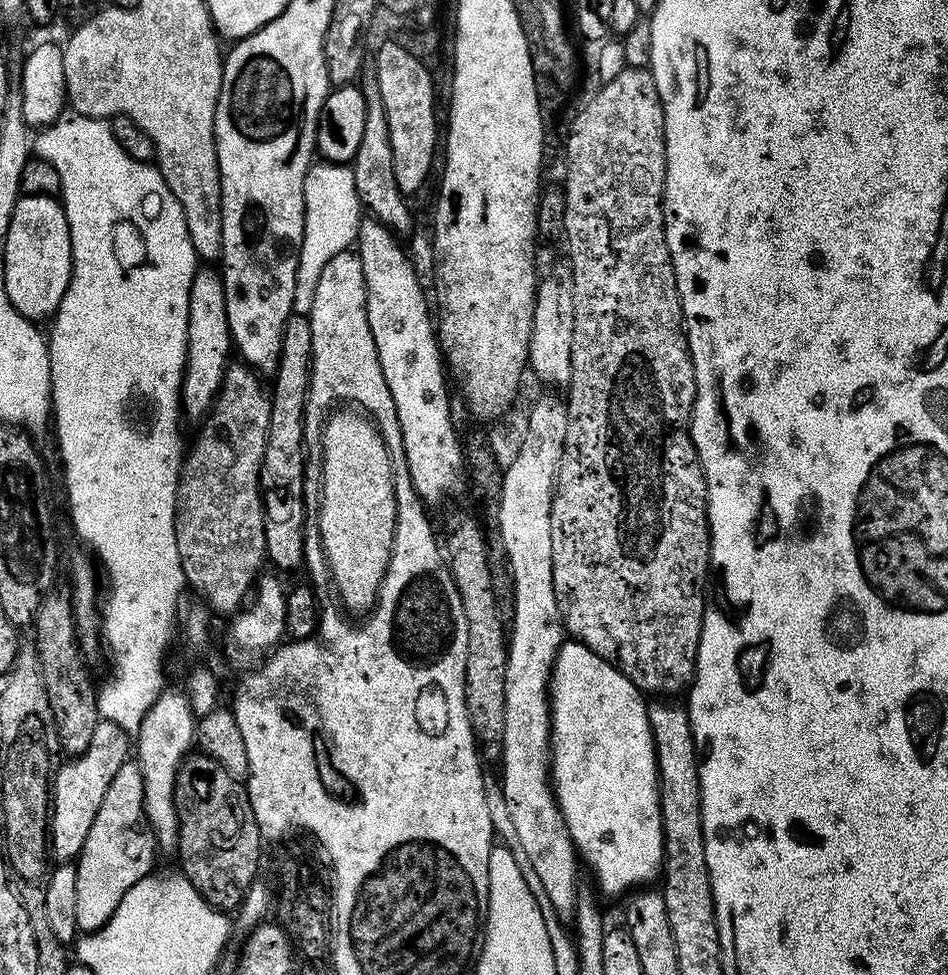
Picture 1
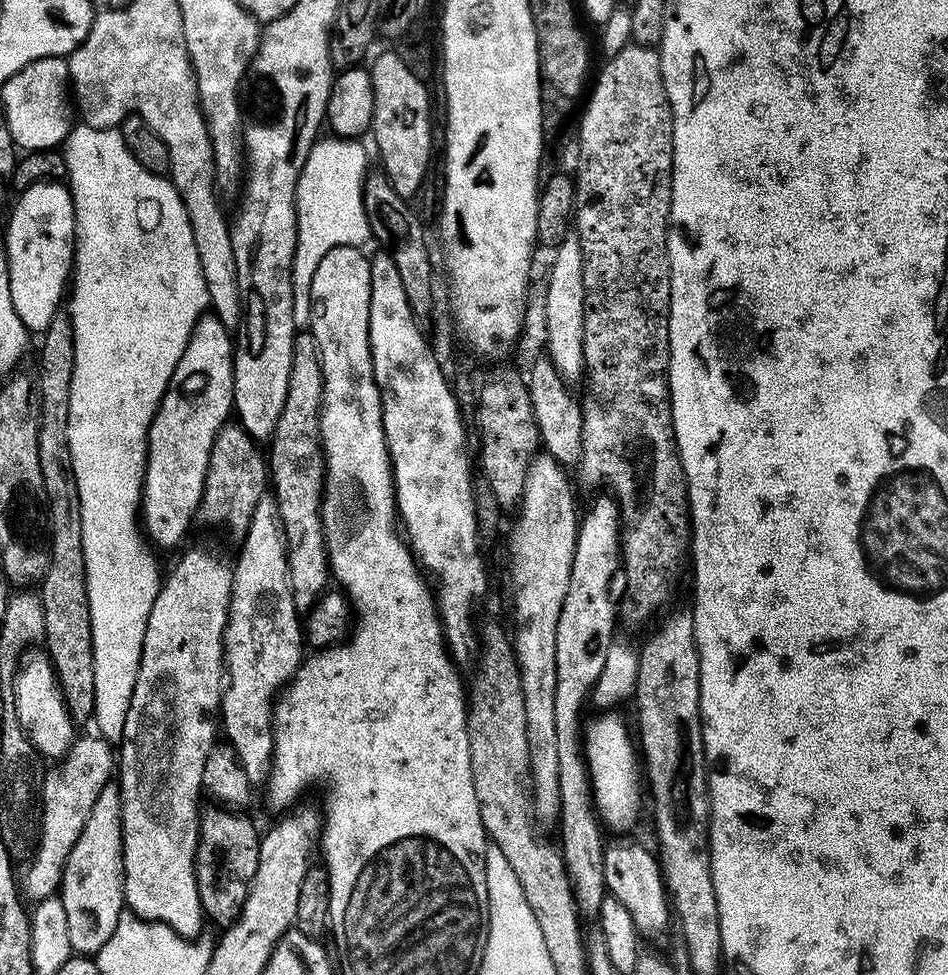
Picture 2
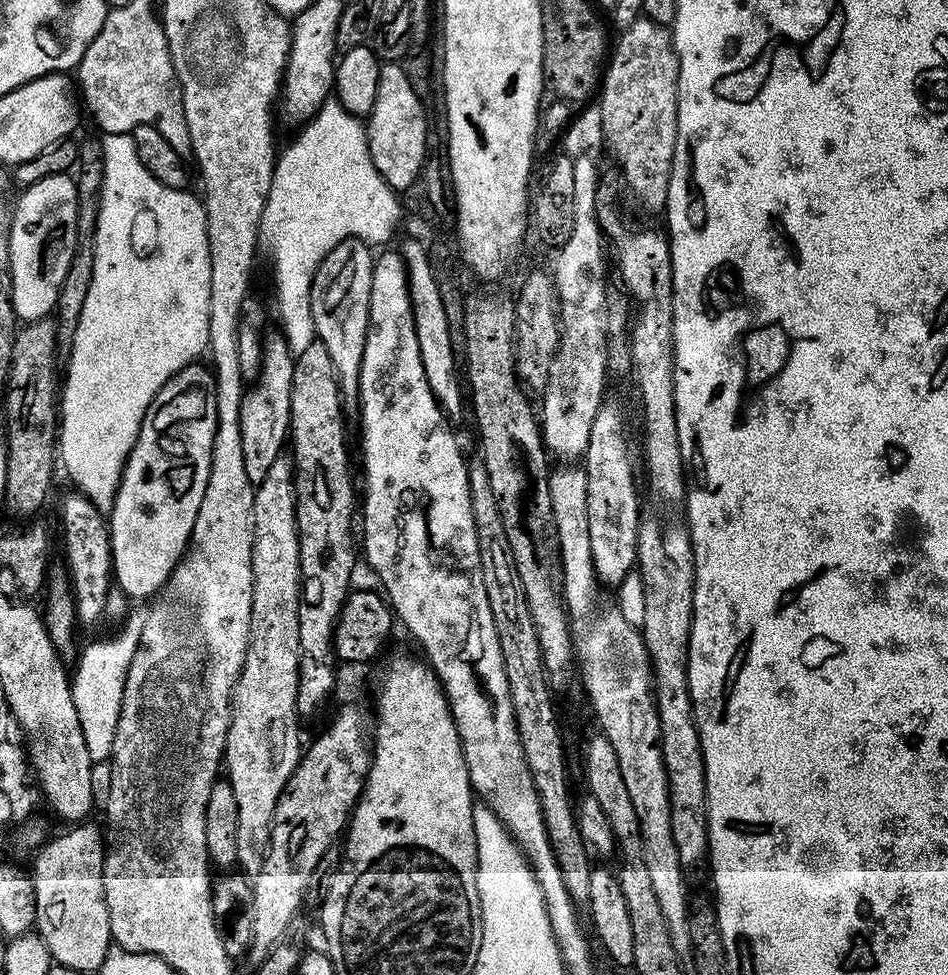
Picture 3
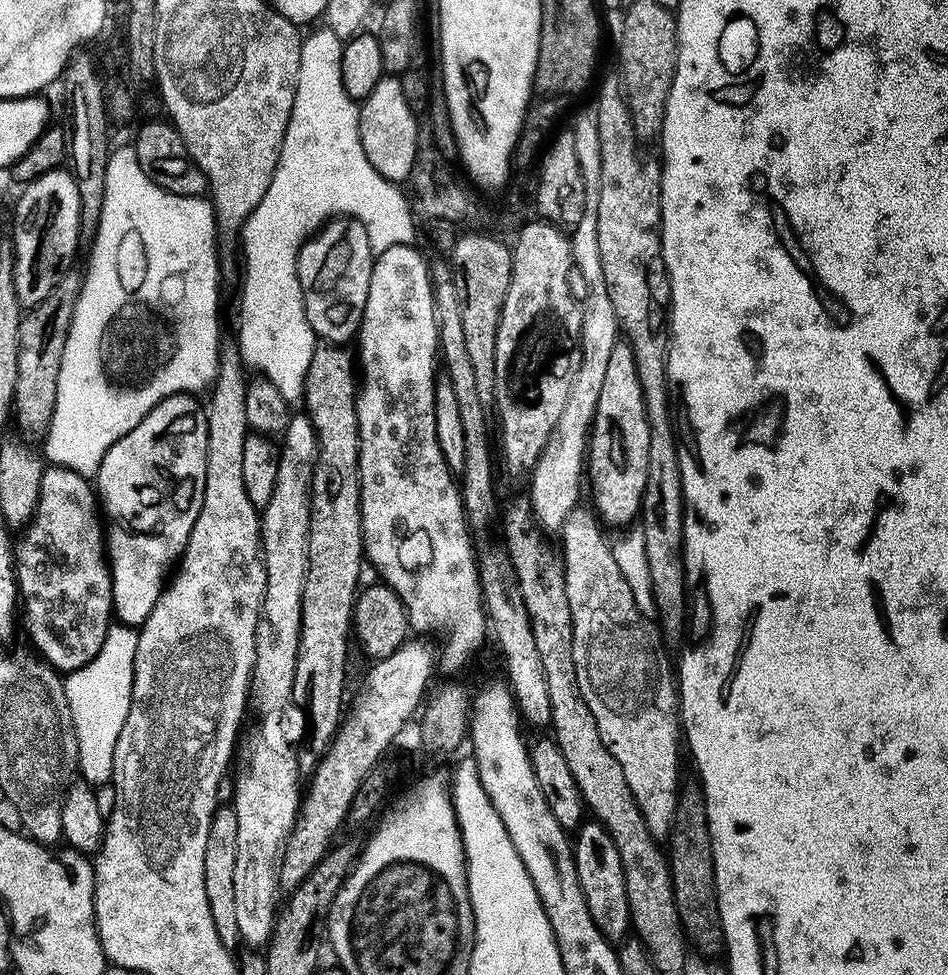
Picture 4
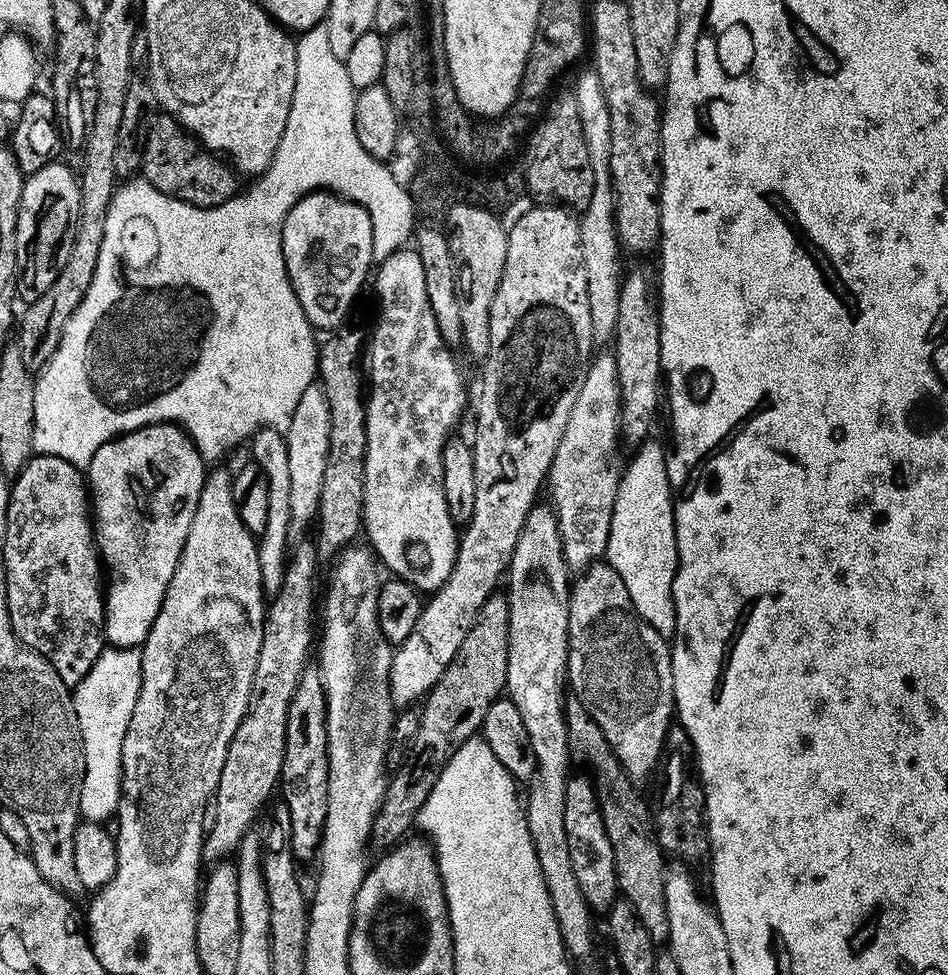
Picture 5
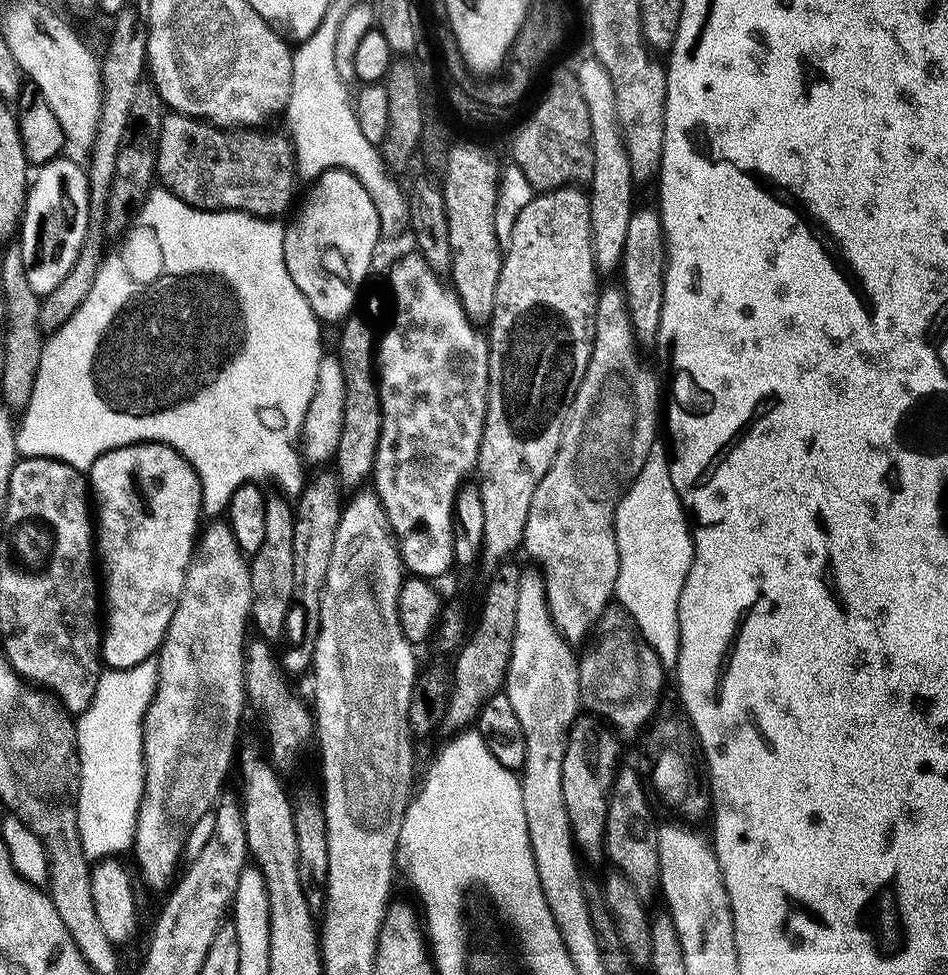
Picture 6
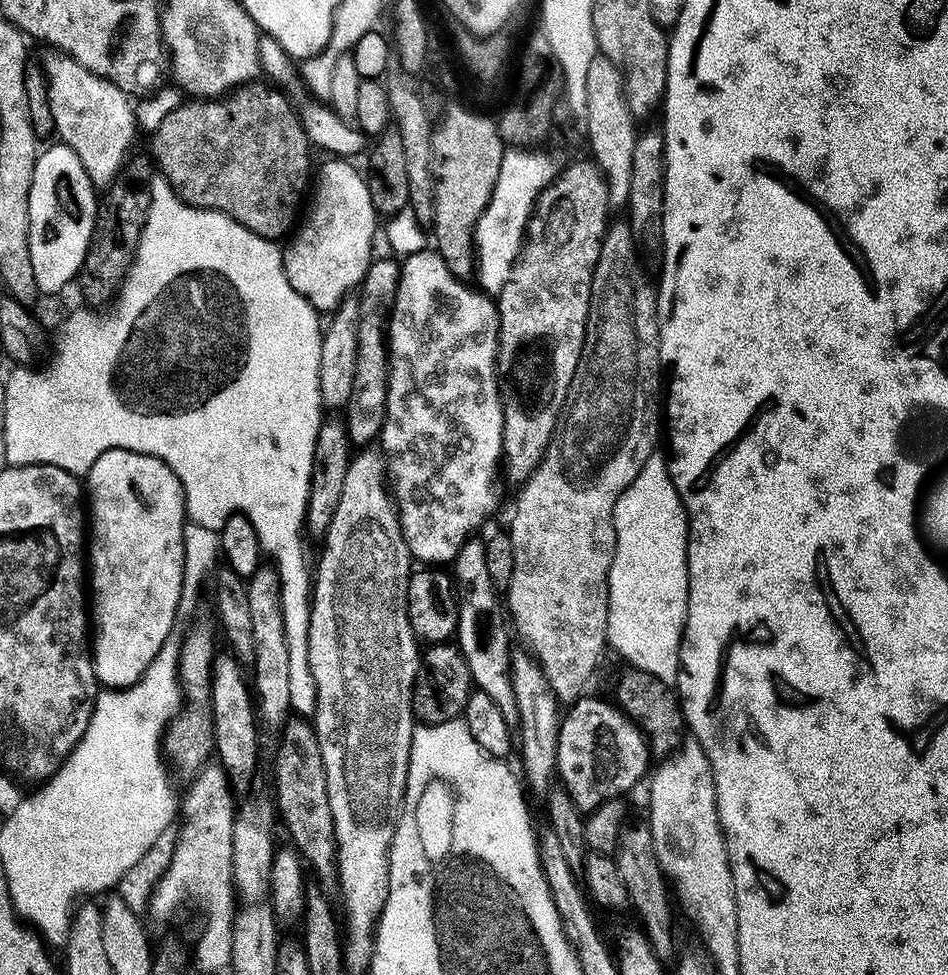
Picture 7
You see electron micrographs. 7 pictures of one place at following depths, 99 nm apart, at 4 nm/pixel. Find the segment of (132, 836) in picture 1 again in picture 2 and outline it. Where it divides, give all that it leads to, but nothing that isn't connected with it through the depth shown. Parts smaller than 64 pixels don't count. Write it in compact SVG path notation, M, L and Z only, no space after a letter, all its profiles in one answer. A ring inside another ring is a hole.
M109 782L98 794L98 802L94 802L94 810L90 810L90 818L86 818L86 826L82 826L82 834L78 834L78 842L66 858L64 876L60 880L58 895L66 910L67 929L70 946L76 954L95 954L114 934L121 916L125 915L124 903L124 851L122 850L122 798L120 785Z

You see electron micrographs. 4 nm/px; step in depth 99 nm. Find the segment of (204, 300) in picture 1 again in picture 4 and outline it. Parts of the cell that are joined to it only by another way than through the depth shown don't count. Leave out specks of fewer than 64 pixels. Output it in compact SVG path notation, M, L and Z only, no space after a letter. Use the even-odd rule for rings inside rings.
M192 394L171 396L154 406L134 430L130 430L118 442L114 442L106 450L106 454L100 463L94 477L94 488L98 493L99 503L102 505L103 515L106 517L106 555L110 561L112 570L112 607L114 616L119 623L129 626L139 626L145 618L154 610L160 593L166 587L166 577L169 575L168 567L173 567L174 562L179 561L184 555L184 547L190 538L190 530L194 530L194 522L198 518L198 510L202 510L202 494L206 486L206 442L208 441L208 414L203 403L199 404L197 397Z

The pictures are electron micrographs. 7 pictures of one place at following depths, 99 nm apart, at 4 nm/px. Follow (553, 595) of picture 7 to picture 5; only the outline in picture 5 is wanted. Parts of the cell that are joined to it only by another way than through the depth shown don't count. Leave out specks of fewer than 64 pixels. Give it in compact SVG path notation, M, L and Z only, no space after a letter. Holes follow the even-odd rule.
M597 355L588 366L588 373L582 382L582 390L578 390L578 402L574 402L574 410L570 410L570 418L566 422L566 430L562 430L562 438L558 442L558 450L554 454L554 462L548 471L546 492L552 495L550 507L556 514L560 541L564 547L564 563L572 570L583 570L589 564L597 563L607 553L610 538L610 518L614 514L614 502L618 494L622 475L622 460L616 447L622 444L620 430L620 383L616 369L615 355Z

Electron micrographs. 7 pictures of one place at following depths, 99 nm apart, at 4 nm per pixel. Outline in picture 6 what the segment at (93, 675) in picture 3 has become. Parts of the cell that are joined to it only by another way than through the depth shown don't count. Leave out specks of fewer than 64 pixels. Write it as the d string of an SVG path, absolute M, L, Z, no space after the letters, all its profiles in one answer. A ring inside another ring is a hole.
M158 659L143 660L138 662L138 666L130 666L129 668L108 668L101 671L98 676L98 686L94 690L94 698L90 702L90 706L86 711L79 713L76 725L76 754L80 762L80 779L76 789L76 821L78 822L78 834L80 835L80 845L84 851L84 855L93 861L103 860L105 858L116 858L133 847L136 839L136 819L138 818L138 810L142 802L142 794L144 793L144 715L150 706L150 702L156 693L158 686Z

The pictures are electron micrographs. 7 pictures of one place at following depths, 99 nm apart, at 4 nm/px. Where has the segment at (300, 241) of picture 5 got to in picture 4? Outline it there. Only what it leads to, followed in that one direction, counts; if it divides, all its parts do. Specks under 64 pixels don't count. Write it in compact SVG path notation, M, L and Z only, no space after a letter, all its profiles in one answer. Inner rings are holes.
M352 222L347 225L349 228L340 236L340 241L329 250L324 256L324 261L316 268L312 281L307 281L304 290L304 309L310 326L315 330L321 341L329 344L347 345L348 339L355 337L360 330L360 320L364 317L366 306L366 294L370 290L370 274L372 273L372 261L374 253L366 230L361 224Z

